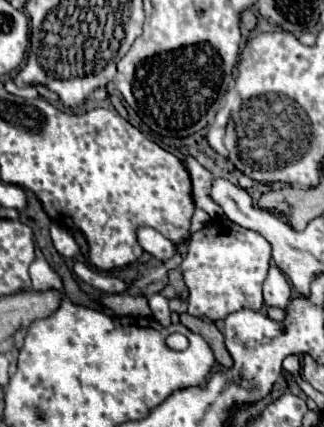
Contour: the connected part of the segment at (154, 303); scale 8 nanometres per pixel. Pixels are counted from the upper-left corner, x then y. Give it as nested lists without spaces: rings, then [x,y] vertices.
[[[151,294],[149,296],[149,306],[153,310],[153,318],[161,324],[161,326],[169,326],[169,300],[161,294]]]

